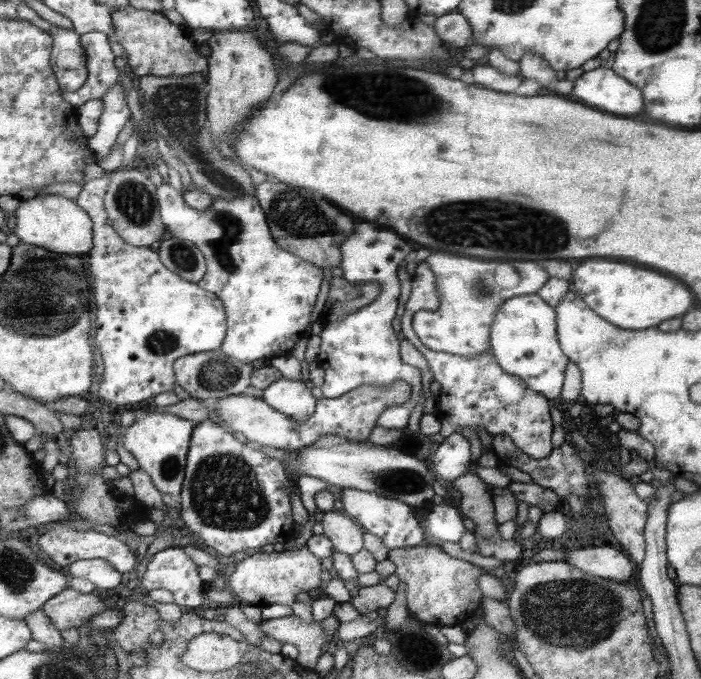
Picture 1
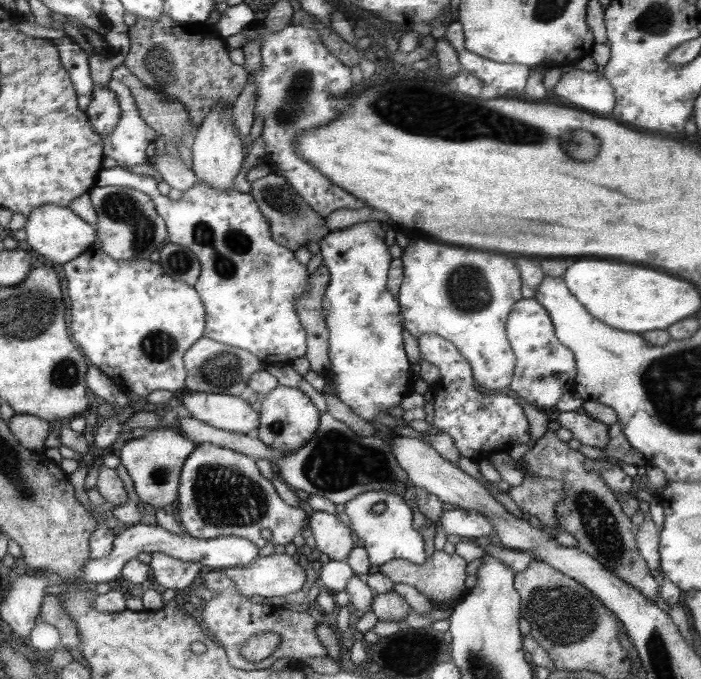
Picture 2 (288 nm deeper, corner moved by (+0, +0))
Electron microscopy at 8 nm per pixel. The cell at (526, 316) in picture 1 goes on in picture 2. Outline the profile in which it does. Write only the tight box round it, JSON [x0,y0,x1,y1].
[507,298,577,410]

